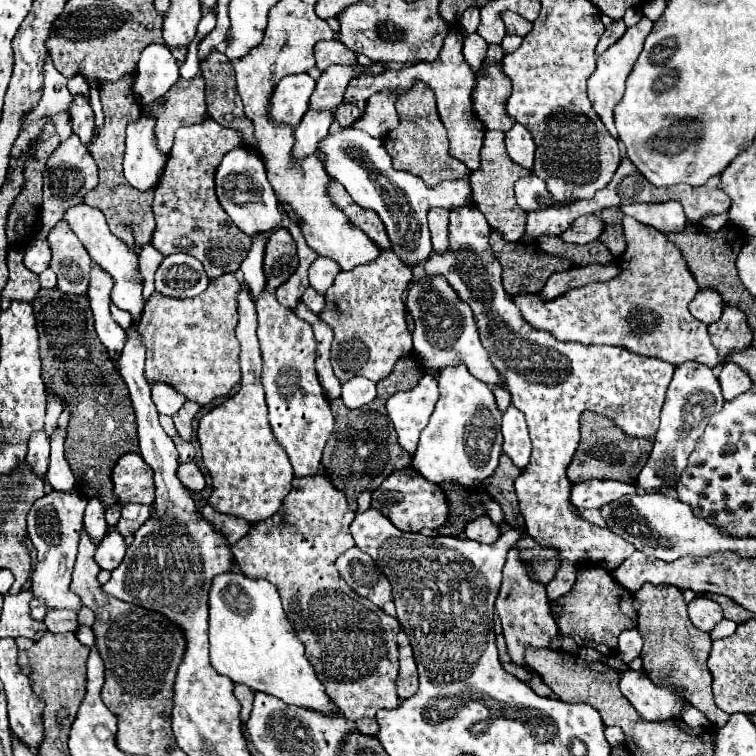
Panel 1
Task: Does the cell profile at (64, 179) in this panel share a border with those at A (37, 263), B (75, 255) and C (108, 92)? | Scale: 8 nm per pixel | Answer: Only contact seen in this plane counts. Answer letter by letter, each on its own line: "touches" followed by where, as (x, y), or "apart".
A: touches (38, 238)
B: touches (53, 227)
C: touches (97, 171)

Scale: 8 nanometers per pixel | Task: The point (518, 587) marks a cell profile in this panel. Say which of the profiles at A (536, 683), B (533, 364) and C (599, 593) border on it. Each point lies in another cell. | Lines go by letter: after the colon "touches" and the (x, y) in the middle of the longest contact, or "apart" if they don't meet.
A: touches (517, 663)
B: touches (546, 593)
C: touches (553, 616)

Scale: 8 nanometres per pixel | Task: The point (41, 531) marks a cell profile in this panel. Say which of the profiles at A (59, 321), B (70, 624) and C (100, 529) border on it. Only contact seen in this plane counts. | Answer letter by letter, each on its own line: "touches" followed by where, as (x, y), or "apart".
A: touches (81, 494)
B: touches (63, 608)
C: touches (83, 514)

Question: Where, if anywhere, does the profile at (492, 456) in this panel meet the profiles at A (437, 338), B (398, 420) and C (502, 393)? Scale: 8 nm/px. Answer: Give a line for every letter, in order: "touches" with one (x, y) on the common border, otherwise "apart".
A: touches (469, 370)
B: touches (430, 416)
C: touches (495, 399)

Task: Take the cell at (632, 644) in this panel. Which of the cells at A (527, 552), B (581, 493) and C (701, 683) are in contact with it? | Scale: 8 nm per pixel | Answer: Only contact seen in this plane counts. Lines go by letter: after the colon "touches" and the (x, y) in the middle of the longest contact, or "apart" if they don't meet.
A: apart
B: apart
C: touches (641, 640)

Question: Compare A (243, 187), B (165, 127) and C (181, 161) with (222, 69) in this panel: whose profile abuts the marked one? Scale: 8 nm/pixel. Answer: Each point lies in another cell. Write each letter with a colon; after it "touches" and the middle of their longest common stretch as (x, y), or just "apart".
A: touches (250, 149)
B: touches (204, 93)
C: touches (229, 126)

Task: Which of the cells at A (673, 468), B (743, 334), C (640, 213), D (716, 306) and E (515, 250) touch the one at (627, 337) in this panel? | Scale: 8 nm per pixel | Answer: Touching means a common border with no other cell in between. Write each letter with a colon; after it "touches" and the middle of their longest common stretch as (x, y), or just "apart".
A: touches (699, 362)
B: touches (712, 344)
C: touches (647, 225)
D: touches (692, 314)
E: touches (524, 291)

